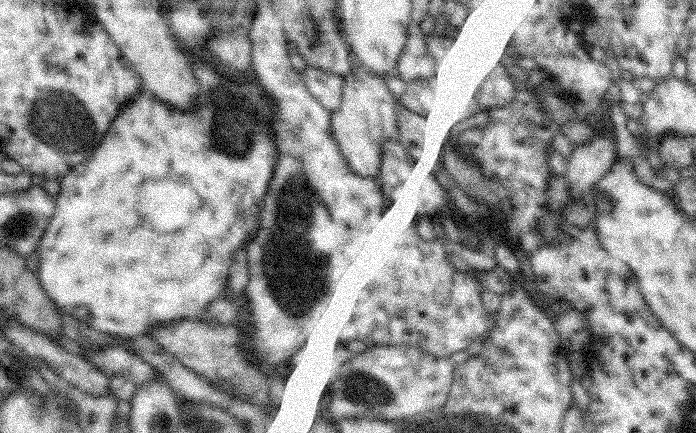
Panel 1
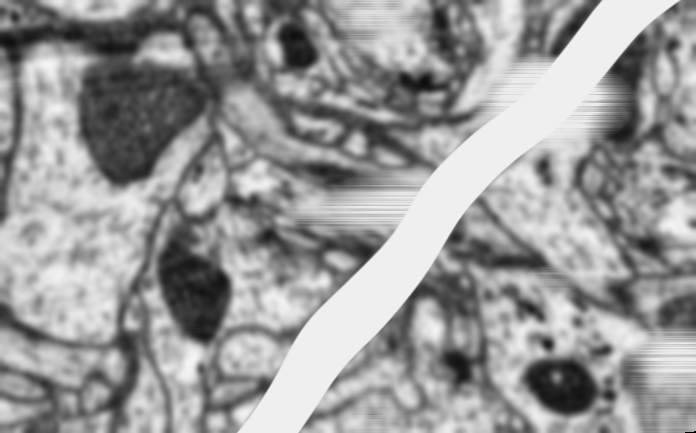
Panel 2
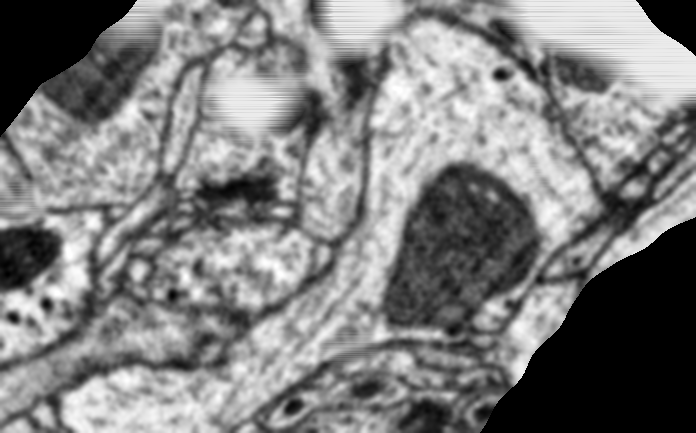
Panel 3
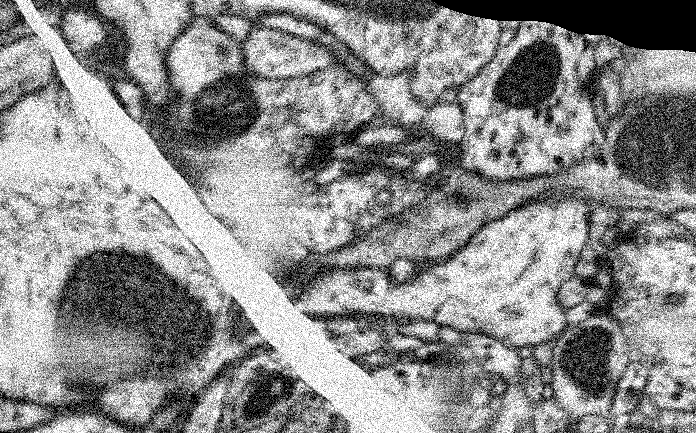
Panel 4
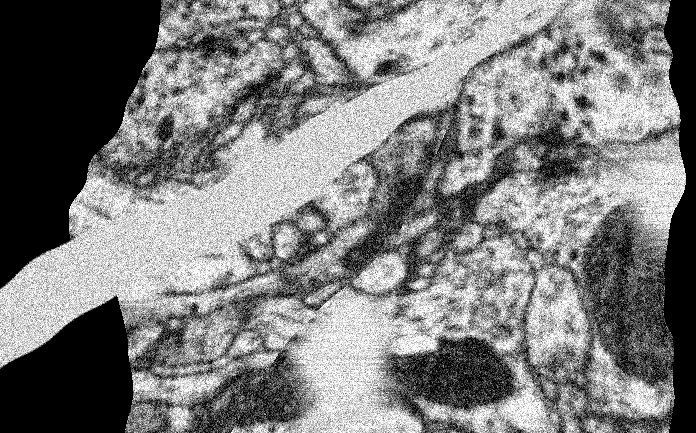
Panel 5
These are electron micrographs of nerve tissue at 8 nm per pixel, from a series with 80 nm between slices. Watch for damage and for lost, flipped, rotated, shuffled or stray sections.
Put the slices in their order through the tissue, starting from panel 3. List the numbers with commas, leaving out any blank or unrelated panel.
3, 4, 2, 5, 1

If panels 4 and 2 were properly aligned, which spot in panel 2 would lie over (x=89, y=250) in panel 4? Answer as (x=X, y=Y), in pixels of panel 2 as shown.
(x=109, y=177)

